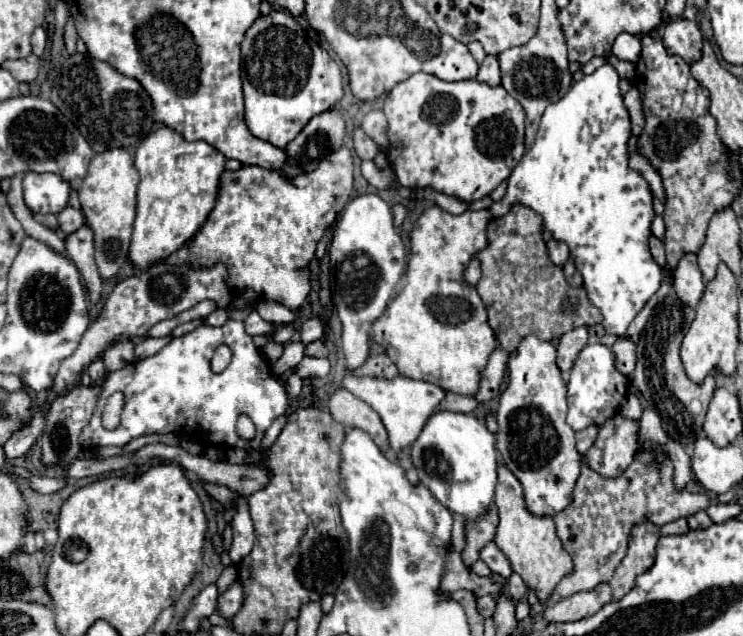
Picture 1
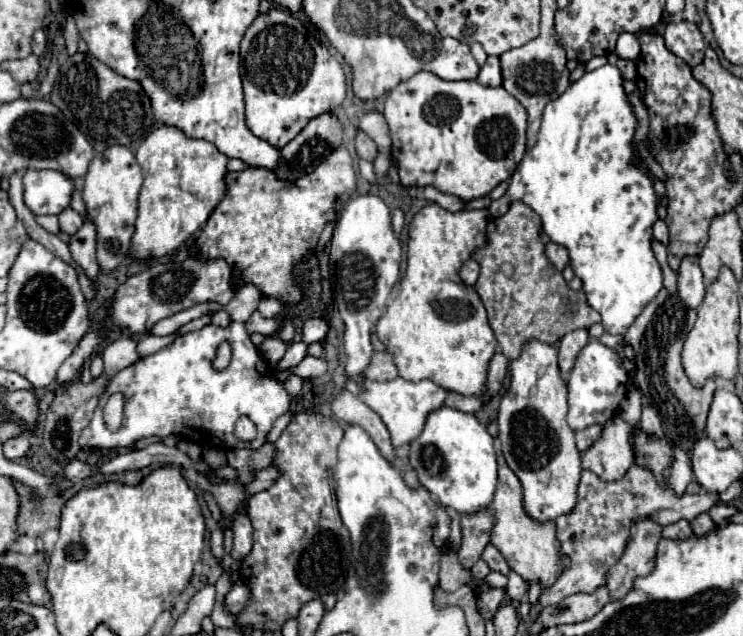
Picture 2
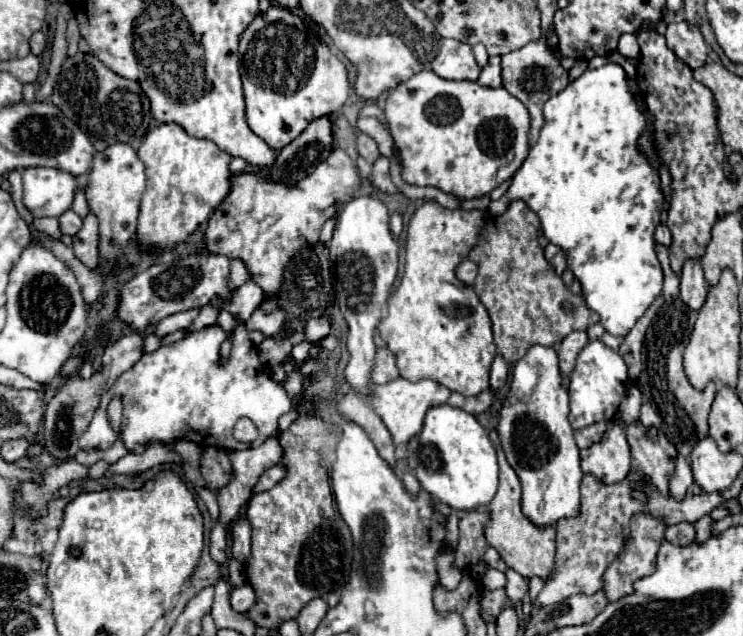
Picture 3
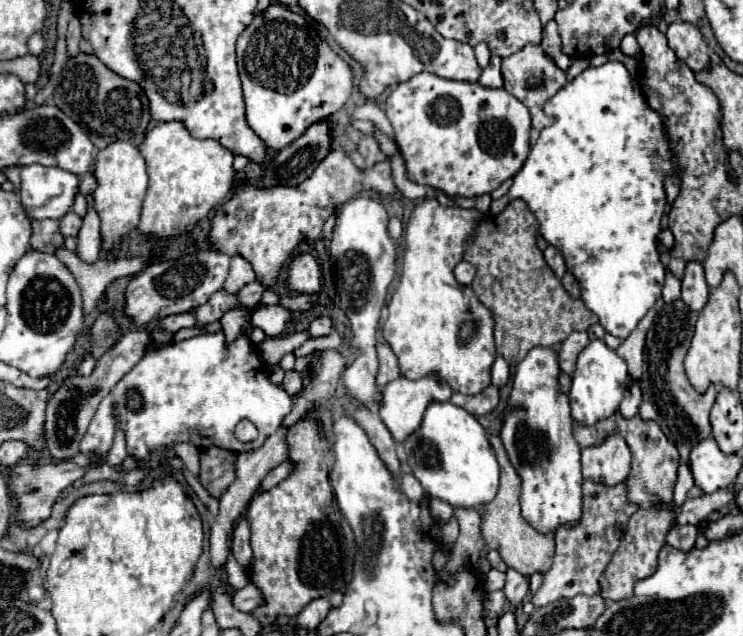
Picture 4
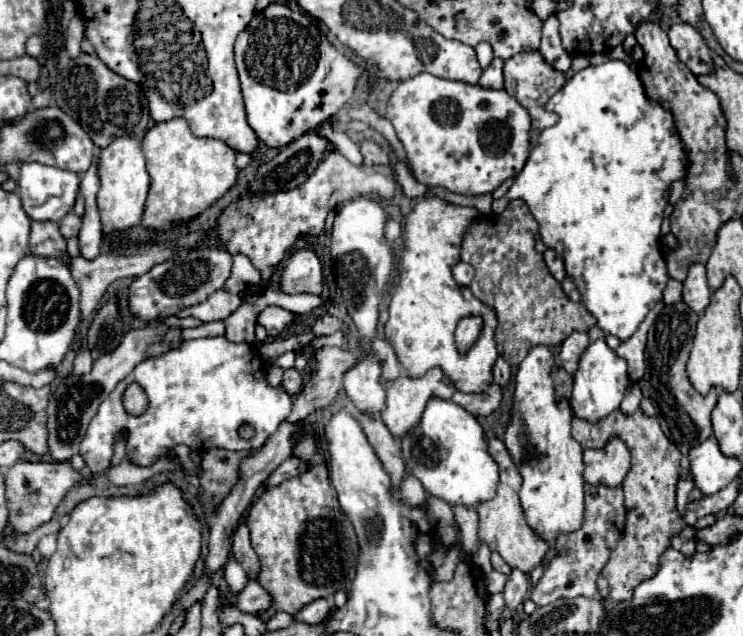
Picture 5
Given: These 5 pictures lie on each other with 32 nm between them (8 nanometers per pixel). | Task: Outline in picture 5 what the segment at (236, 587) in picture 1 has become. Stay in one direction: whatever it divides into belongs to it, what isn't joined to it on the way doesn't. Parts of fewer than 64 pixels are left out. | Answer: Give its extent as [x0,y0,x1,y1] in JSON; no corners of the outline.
[236,580,270,614]

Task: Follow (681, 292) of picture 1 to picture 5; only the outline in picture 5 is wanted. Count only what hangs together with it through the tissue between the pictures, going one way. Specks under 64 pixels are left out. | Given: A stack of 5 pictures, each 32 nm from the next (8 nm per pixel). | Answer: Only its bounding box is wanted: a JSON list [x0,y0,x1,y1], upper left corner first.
[682,264,710,314]

